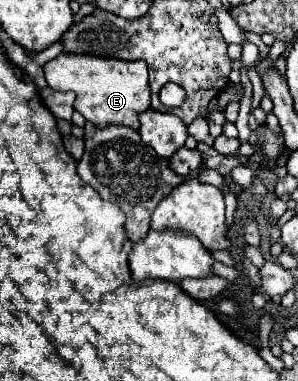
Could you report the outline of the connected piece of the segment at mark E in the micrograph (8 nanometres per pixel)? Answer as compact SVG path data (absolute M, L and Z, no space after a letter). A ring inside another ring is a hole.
M59 53L55 59L43 65L45 79L55 91L73 91L77 95L73 107L89 123L109 125L119 123L131 129L139 129L139 113L149 109L149 83L147 83L147 63L143 61L123 61L115 57L97 55L73 55Z

